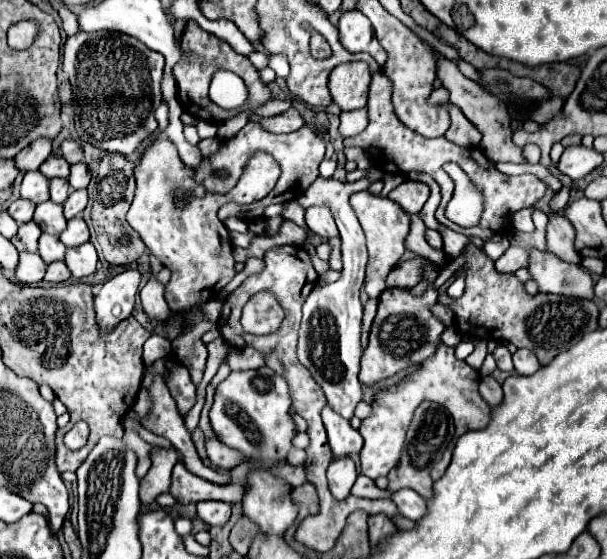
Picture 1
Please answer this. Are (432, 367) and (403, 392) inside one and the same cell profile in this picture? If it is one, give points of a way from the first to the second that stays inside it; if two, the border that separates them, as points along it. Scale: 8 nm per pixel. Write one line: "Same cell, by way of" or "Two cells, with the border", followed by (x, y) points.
Same cell, by way of (421, 384)

